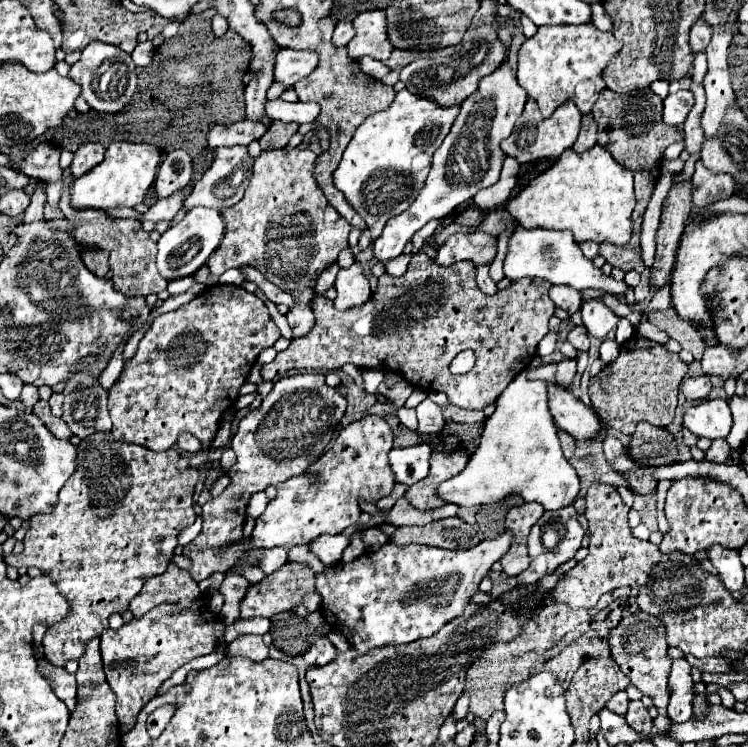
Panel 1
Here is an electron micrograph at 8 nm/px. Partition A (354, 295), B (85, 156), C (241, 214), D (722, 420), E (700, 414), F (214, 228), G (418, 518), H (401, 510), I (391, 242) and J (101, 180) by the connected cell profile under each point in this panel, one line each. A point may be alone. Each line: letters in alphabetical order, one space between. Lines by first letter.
A
B
C
D E
F
G H
I
J

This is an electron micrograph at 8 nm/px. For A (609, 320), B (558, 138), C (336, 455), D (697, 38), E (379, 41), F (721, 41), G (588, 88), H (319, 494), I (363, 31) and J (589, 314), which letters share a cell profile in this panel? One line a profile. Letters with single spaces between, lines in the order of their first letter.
A J
B
C H
D
E I
F
G

